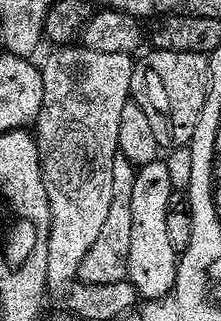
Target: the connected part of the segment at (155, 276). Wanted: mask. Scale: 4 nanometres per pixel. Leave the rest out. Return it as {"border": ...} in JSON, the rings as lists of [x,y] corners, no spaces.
{"border":[[[163,158],[150,161],[136,169],[134,190],[130,193],[130,257],[128,258],[129,284],[144,299],[157,299],[169,294],[176,285],[176,264],[178,253],[170,245],[166,233],[166,213],[170,197],[174,193],[170,172]]]}

